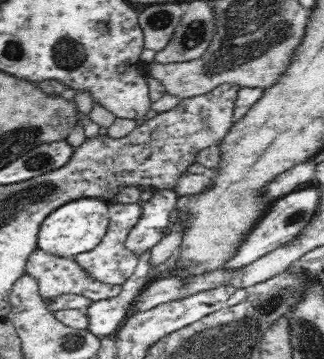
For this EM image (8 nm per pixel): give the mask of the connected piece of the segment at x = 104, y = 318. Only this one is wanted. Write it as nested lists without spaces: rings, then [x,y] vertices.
[[[150,250],[143,252],[138,257],[138,264],[131,277],[122,285],[122,292],[114,298],[106,300],[92,301],[91,306],[86,310],[89,318],[89,327],[95,336],[112,337],[115,332],[119,331],[123,324],[133,314],[135,300],[141,295],[149,283],[147,273],[150,270],[148,263]]]

